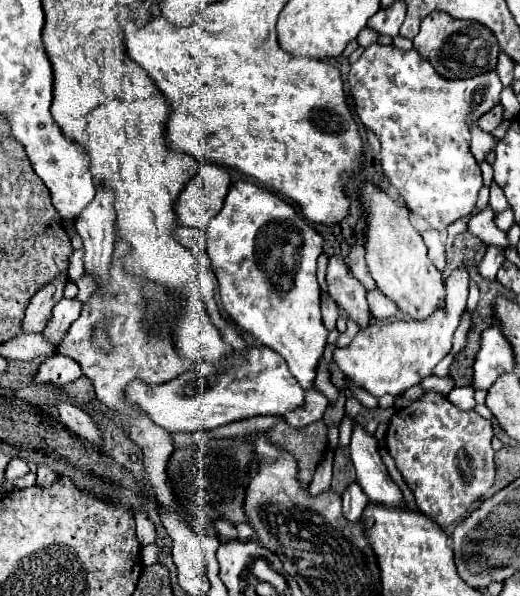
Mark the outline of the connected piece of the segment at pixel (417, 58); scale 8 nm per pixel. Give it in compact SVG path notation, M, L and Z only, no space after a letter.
M372 44L362 52L360 60L352 64L348 84L360 120L380 138L384 174L398 188L406 206L436 230L446 230L454 220L470 214L482 188L482 172L470 152L468 124L476 122L500 102L502 84L498 74L492 70L468 80L444 80L416 50L402 52L394 46Z

